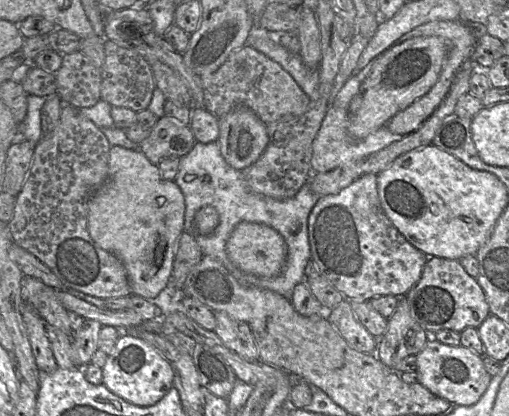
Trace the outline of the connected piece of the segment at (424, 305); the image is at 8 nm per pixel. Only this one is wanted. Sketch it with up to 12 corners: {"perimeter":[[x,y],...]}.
{"perimeter":[[428,257],[403,297],[430,336],[478,328],[485,294],[460,260]]}

